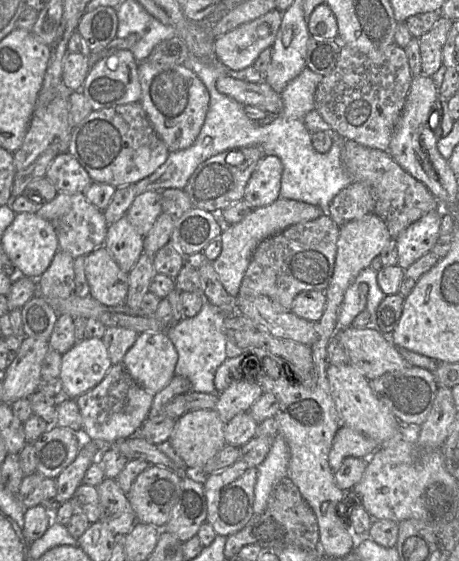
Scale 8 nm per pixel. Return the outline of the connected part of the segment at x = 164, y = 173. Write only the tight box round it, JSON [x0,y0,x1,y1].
[134,54,352,213]

